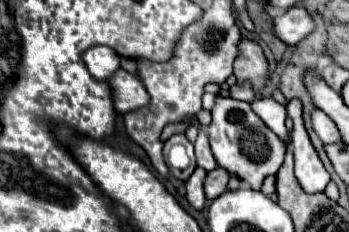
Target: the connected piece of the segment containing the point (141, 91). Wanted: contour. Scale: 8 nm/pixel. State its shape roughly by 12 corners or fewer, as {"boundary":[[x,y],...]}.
{"boundary":[[124,69],[110,77],[116,113],[148,105],[144,85]]}

